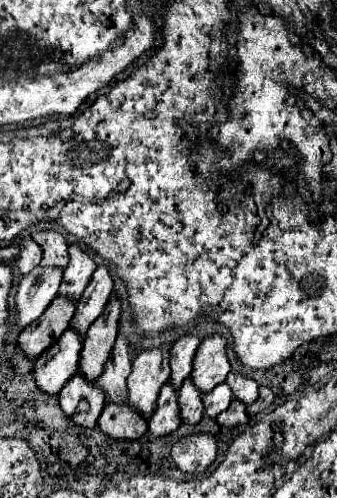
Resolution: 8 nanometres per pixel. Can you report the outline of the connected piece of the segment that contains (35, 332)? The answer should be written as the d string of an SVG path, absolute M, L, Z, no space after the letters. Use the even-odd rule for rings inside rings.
M57 296L45 314L31 322L21 334L19 334L19 348L27 358L37 358L41 352L45 352L53 342L61 338L61 334L69 328L69 322L75 314L75 302L71 302L65 296Z

